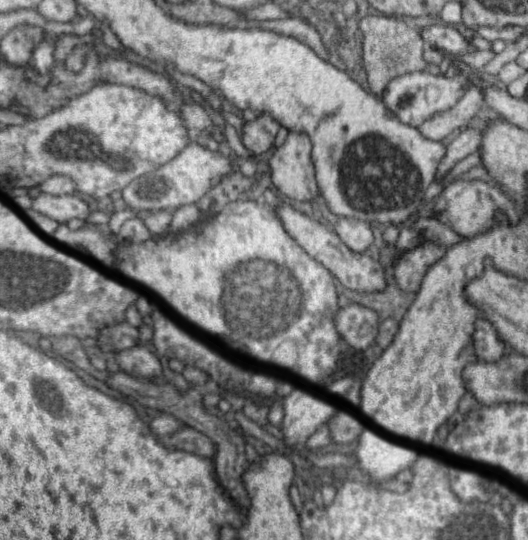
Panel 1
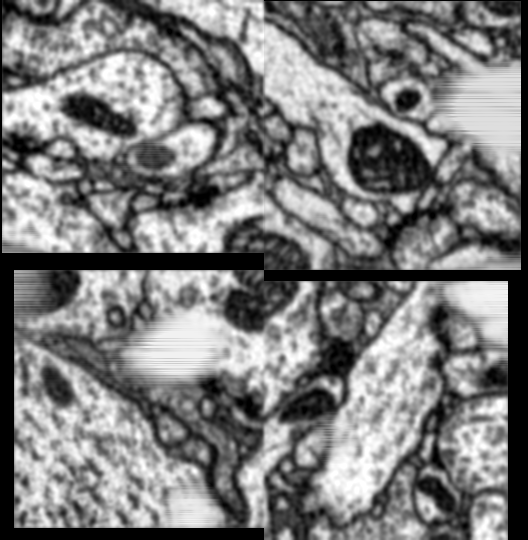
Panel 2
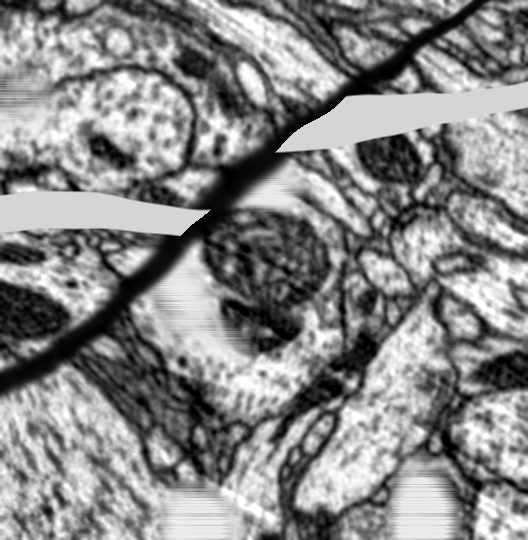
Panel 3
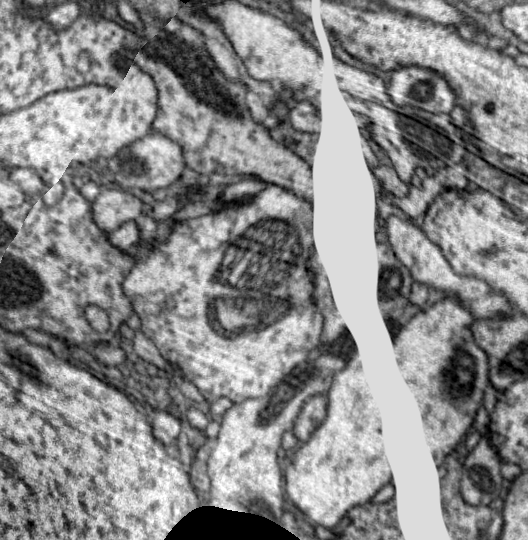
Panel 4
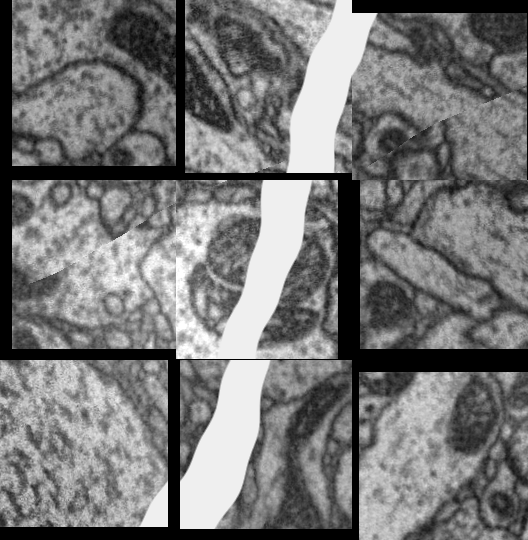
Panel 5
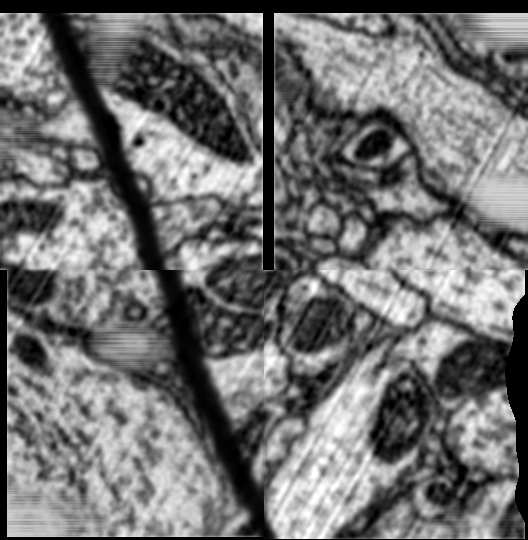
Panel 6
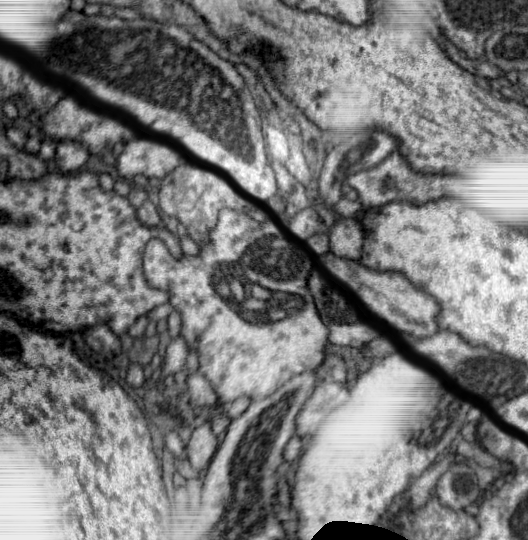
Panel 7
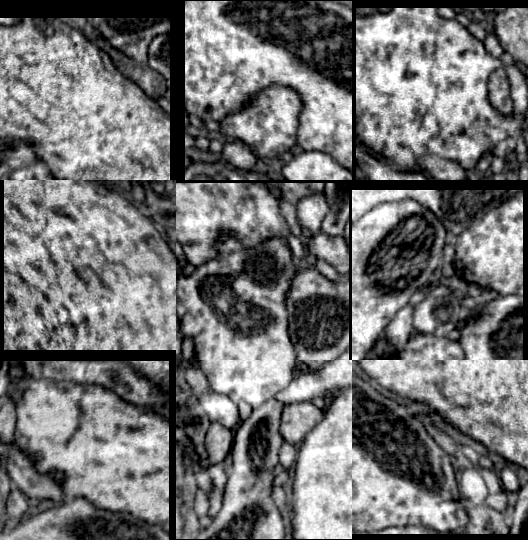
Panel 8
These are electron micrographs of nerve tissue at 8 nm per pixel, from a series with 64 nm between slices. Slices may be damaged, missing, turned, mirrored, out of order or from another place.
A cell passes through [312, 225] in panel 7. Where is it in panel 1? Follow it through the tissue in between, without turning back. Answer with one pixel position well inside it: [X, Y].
[354, 235]

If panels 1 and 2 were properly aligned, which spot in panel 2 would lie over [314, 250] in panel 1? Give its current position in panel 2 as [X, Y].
[322, 227]

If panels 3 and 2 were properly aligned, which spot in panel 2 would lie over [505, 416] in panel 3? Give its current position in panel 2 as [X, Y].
[493, 423]

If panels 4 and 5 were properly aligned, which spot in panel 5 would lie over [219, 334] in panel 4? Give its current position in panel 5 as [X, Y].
[206, 327]

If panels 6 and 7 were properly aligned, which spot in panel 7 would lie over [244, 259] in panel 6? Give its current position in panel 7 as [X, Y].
[270, 233]

